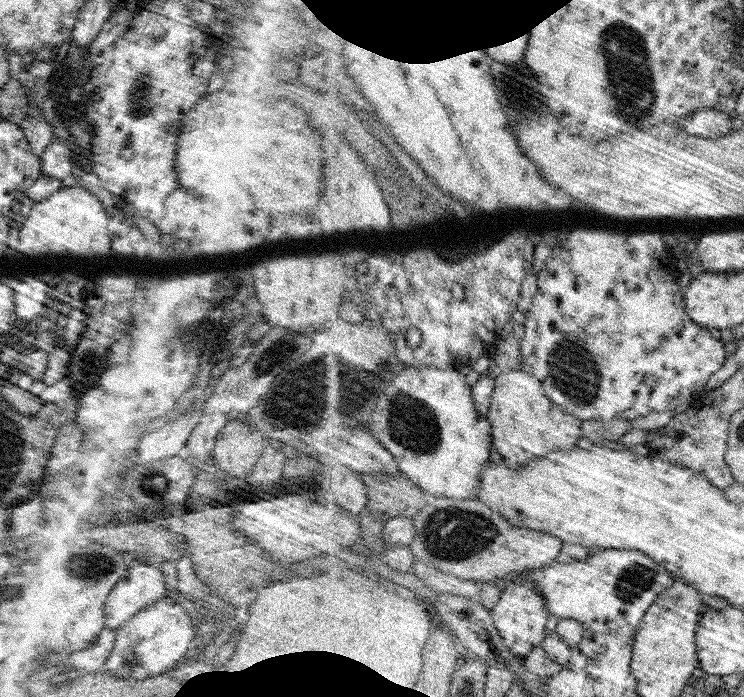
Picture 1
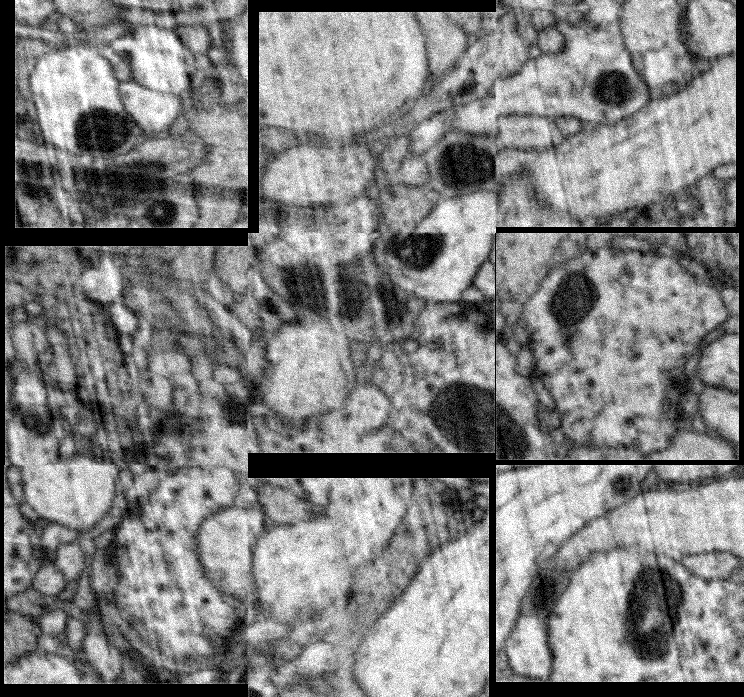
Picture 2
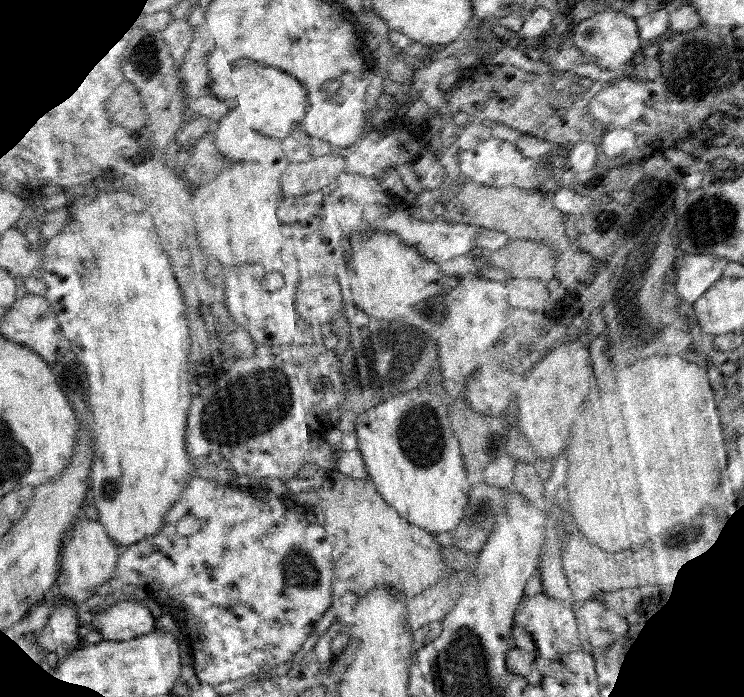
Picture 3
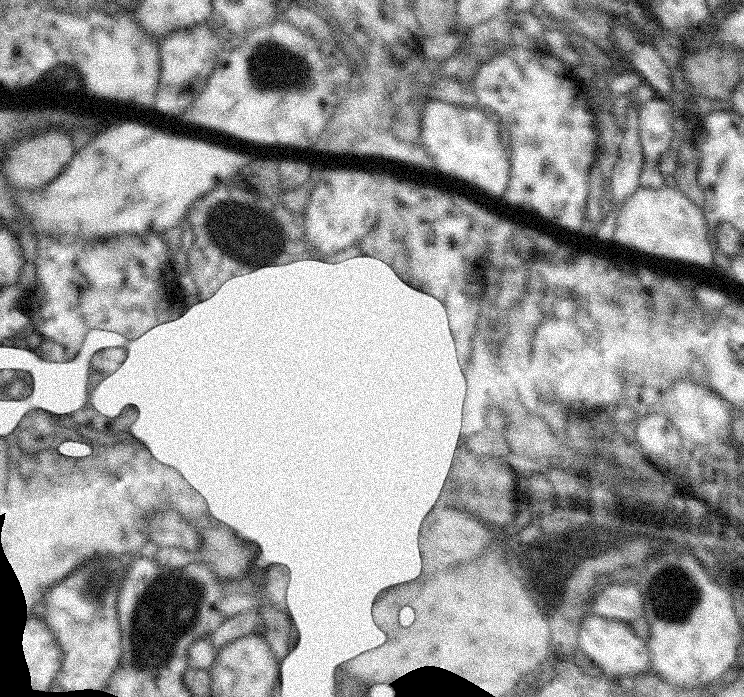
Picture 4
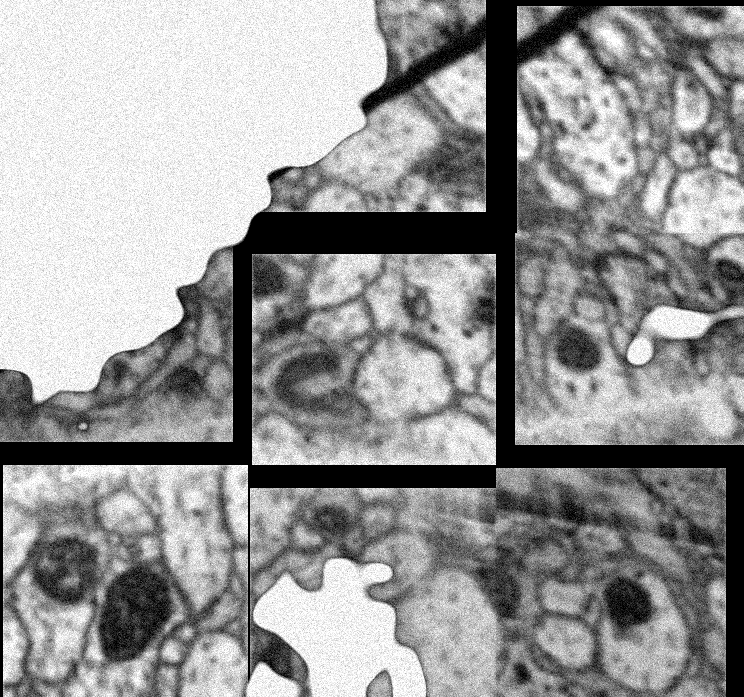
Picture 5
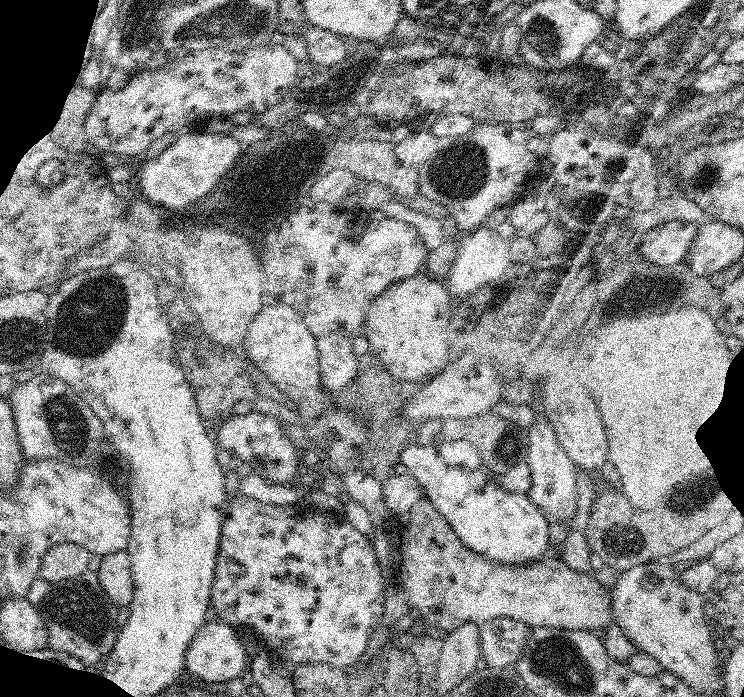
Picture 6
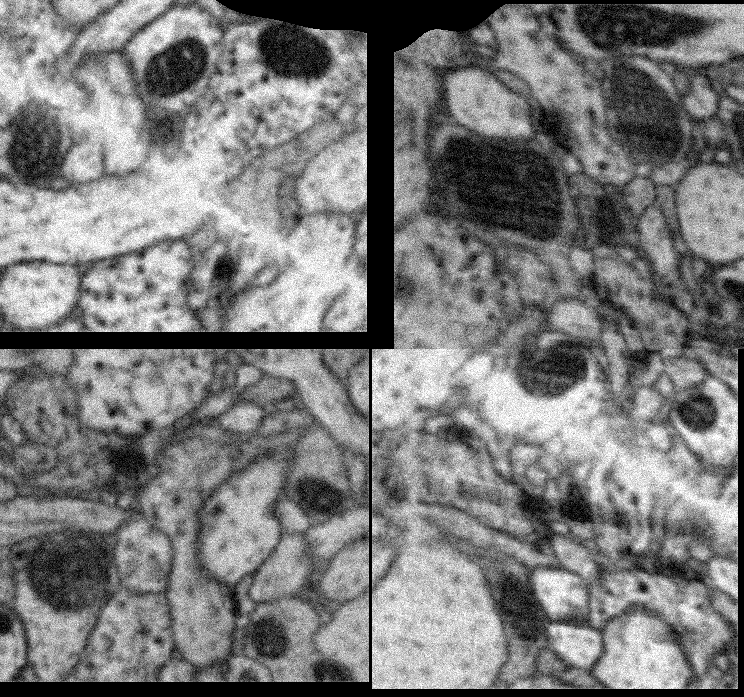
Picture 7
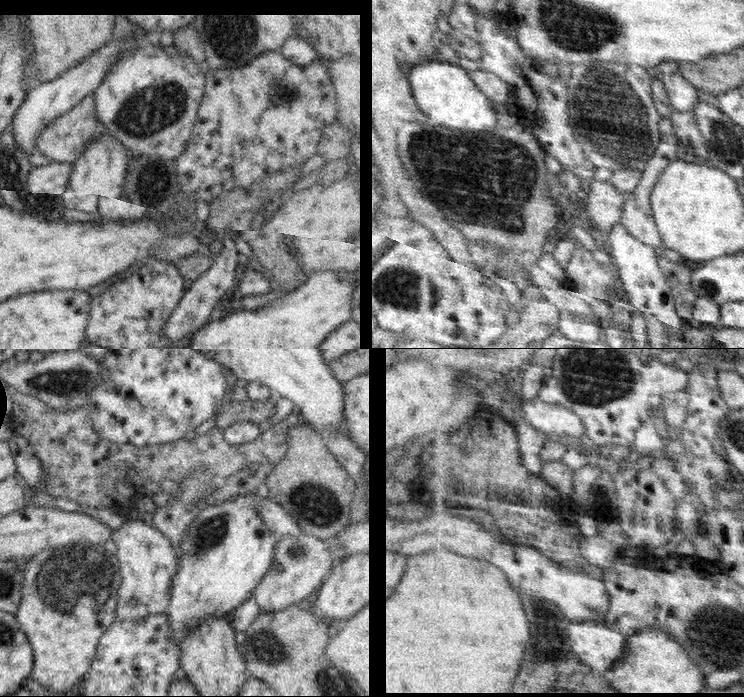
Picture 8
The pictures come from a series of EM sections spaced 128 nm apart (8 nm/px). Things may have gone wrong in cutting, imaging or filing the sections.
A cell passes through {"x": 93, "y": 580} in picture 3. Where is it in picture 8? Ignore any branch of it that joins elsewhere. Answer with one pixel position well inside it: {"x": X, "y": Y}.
{"x": 47, "y": 184}

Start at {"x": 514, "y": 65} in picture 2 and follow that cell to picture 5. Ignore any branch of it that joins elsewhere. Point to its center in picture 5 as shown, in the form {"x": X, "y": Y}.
{"x": 215, "y": 681}

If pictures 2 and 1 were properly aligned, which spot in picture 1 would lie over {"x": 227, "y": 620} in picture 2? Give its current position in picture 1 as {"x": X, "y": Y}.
{"x": 212, "y": 70}

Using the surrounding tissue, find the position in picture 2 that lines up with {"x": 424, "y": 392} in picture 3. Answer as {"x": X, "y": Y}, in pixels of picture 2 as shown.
{"x": 388, "y": 256}

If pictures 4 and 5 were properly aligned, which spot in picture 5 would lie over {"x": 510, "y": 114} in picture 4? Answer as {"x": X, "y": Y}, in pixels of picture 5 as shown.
{"x": 545, "y": 82}

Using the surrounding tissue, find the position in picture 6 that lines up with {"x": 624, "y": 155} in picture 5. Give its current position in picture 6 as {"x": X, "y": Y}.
{"x": 273, "y": 54}

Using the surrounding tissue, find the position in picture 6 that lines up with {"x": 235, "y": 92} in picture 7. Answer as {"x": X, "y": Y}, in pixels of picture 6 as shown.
{"x": 113, "y": 390}

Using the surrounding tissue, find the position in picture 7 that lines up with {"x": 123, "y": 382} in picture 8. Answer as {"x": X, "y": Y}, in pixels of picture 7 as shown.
{"x": 117, "y": 371}

